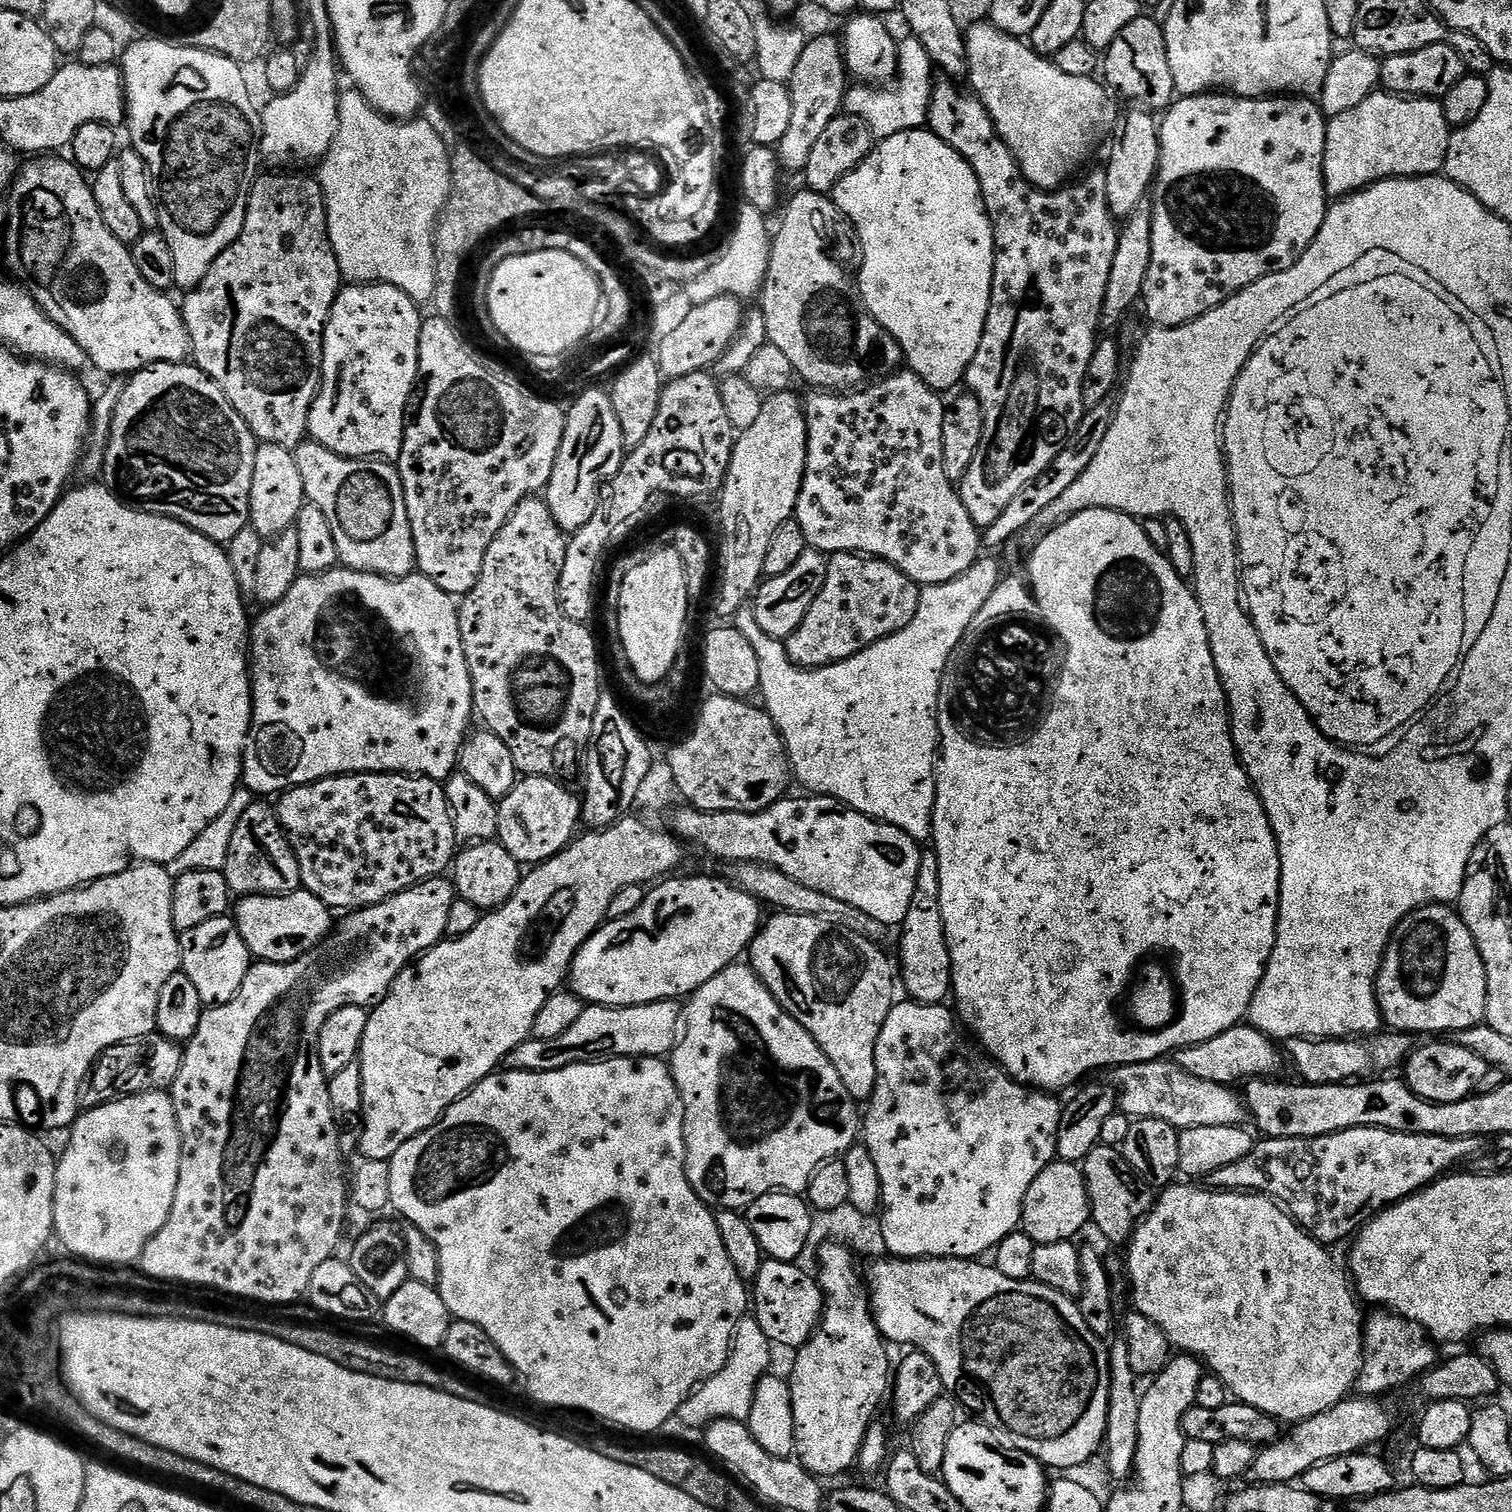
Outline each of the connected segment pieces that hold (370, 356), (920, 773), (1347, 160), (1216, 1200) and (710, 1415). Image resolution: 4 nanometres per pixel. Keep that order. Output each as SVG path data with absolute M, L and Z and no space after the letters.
M348 282L341 287L324 331L322 378L308 419L308 436L311 439L326 446L326 450L334 450L334 454L346 458L399 461L404 441L404 421L417 391L420 374L420 308L421 305L412 300L410 294L398 290L398 286Z
M985 555L977 560L974 566L970 566L970 570L966 570L966 574L962 574L950 582L923 585L918 598L918 610L914 614L910 626L898 630L893 636L887 636L878 642L874 642L866 650L862 650L842 662L831 664L825 668L801 668L800 665L795 664L788 657L785 641L775 640L773 636L766 634L766 630L762 630L762 626L758 626L755 611L751 607L745 606L736 613L734 617L735 628L744 635L746 642L750 642L750 646L754 646L754 654L758 654L758 674L760 675L758 692L759 695L764 695L763 707L766 709L769 718L774 722L776 729L780 731L780 737L784 739L784 748L788 752L788 767L795 783L797 780L804 787L801 789L818 796L833 796L835 800L840 800L846 806L866 814L870 818L880 820L890 826L898 826L898 830L910 834L910 838L914 838L918 842L931 841L932 815L934 814L934 798L936 797L936 765L938 763L938 753L942 748L940 687L944 684L944 671L947 668L949 671L950 661L955 657L966 630L976 623L982 606L986 606L986 602L990 602L990 594L994 594L994 590L998 590L1000 585L1002 579L1000 564L992 556L995 555Z
M1377 90L1354 110L1346 110L1346 114L1328 120L1324 189L1329 197L1343 198L1368 188L1377 180L1443 173L1452 134L1439 99L1394 96Z
M1181 1182L1173 1183L1171 1186L1163 1189L1159 1193L1158 1199L1153 1203L1151 1212L1139 1221L1136 1225L1135 1232L1132 1233L1132 1239L1127 1245L1126 1251L1126 1277L1132 1283L1132 1300L1135 1311L1142 1313L1146 1318L1150 1318L1150 1322L1154 1322L1161 1330L1168 1336L1169 1342L1172 1343L1173 1349L1179 1350L1181 1353L1189 1356L1195 1356L1197 1360L1201 1361L1209 1373L1218 1378L1222 1378L1222 1382L1228 1387L1229 1393L1239 1403L1249 1404L1258 1410L1262 1410L1266 1414L1270 1414L1275 1420L1281 1422L1299 1422L1302 1420L1309 1420L1314 1418L1314 1414L1322 1414L1326 1410L1333 1408L1335 1404L1341 1404L1342 1401L1349 1395L1348 1391L1353 1391L1356 1388L1356 1380L1360 1376L1362 1370L1362 1362L1364 1361L1364 1322L1365 1317L1360 1316L1361 1305L1358 1303L1357 1293L1354 1291L1353 1285L1350 1283L1350 1276L1347 1271L1344 1272L1336 1265L1336 1260L1331 1256L1329 1249L1325 1245L1319 1244L1311 1234L1305 1232L1275 1200L1271 1200L1268 1196L1259 1196L1257 1192L1225 1192L1223 1190L1209 1190L1207 1187L1191 1188L1188 1184L1180 1184Z
M754 1318L740 1321L736 1338L732 1342L732 1352L728 1355L726 1366L714 1374L706 1383L701 1384L680 1407L678 1420L688 1428L707 1429L715 1420L738 1420L746 1422L750 1418L750 1406L754 1406L754 1394L764 1376L769 1375L772 1364L772 1341L762 1334L762 1326Z

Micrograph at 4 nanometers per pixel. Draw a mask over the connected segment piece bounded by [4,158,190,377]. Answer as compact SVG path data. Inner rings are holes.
M36 158L33 164L28 164L19 169L18 175L13 183L11 193L8 197L8 222L4 236L4 260L8 263L8 268L13 277L19 283L23 284L33 298L38 302L38 306L49 316L49 318L58 326L62 326L62 330L66 330L66 334L70 334L70 338L74 338L74 342L78 342L78 346L82 346L85 357L100 372L108 372L109 377L123 376L140 371L141 368L148 368L151 364L182 364L189 359L190 349L188 347L188 331L184 325L184 318L181 309L174 301L168 297L167 291L150 286L150 282L146 282L146 278L142 278L142 274L138 274L138 266L134 266L134 258L129 245L118 242L118 238L114 238L114 234L110 234L106 222L102 222L102 210L98 210L98 202L94 202L94 194L89 177L76 165L71 159L56 160L60 158Z

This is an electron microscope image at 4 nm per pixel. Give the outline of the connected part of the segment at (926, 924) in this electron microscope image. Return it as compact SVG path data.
M924 850L920 854L920 869L918 870L918 882L914 886L914 898L910 902L910 914L906 914L900 932L900 964L898 960L898 972L902 977L902 988L909 992L911 999L918 1004L944 1004L945 1001L953 995L952 990L952 959L950 958L950 950L948 949L948 939L946 938L946 930L944 929L944 923L942 922L942 906L940 905L940 875L938 874L938 858L935 851Z

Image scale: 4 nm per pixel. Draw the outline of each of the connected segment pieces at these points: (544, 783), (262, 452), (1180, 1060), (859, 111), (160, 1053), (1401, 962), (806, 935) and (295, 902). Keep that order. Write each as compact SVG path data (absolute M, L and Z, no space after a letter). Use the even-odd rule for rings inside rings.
M526 776L517 779L514 790L510 790L510 794L506 794L506 798L499 801L498 842L521 866L543 864L545 860L557 856L567 848L577 835L576 823L579 825L582 820L582 804L564 788L567 787L559 780L551 780L545 776Z
M260 444L254 454L254 482L250 482L250 526L259 536L271 538L280 536L287 528L293 527L298 514L305 506L302 474L298 474L298 462L293 449Z
M1241 1022L1206 1042L1180 1049L1175 1053L1174 1063L1182 1066L1182 1070L1186 1070L1186 1074L1194 1074L1194 1078L1236 1086L1236 1083L1239 1085L1241 1082L1249 1080L1275 1077L1276 1071L1280 1068L1280 1056L1282 1060L1281 1049L1279 1052L1276 1048L1279 1048L1277 1041L1272 1037Z
M906 36L897 45L897 75L898 86L869 86L858 84L851 87L844 97L845 111L862 118L870 129L875 141L882 141L894 134L907 132L910 129L923 128L927 125L929 102L934 87L934 65L925 47L913 36Z
M158 1030L145 1036L133 1048L136 1049L128 1056L128 1044L115 1044L96 1059L92 1065L90 1079L82 1092L82 1104L85 1109L139 1092L163 1092L171 1089L174 1078L178 1078L178 1070L182 1066L184 1048L177 1041L166 1039ZM128 1060L132 1063L132 1068L128 1068Z
M1427 904L1403 920L1396 929L1376 979L1376 1000L1380 1004L1380 1015L1389 1029L1397 1032L1449 1032L1455 1034L1483 1024L1486 1020L1486 970L1480 957L1474 934L1466 926L1455 907L1446 904Z
M777 911L776 916L772 916L763 921L759 934L752 940L750 949L750 966L758 974L758 978L772 991L774 998L786 1010L786 1014L790 1014L798 1022L802 1022L802 1026L806 1026L806 1030L814 1038L814 1042L818 1042L818 1046L822 1046L822 1050L826 1054L826 1058L830 1058L830 1062L834 1062L834 1070L838 1070L838 1078L842 1078L842 1082L846 1082L846 1090L850 1090L850 1094L858 1102L867 1102L871 1100L874 1090L876 1089L876 1079L878 1078L878 1066L876 1065L876 1043L878 1042L878 1034L882 1034L882 1026L886 1022L886 1018L890 1014L896 988L898 992L898 980L894 975L894 964L888 961L888 956L879 947L877 941L869 940L867 936L863 936L860 932L850 930L844 924L835 924L826 918L810 918L802 914L794 914L793 912Z
M303 890L278 896L246 896L239 903L234 908L234 919L242 934L242 942L246 942L246 946L257 961L266 964L285 964L302 958L319 944L323 944L334 927L333 913L330 909L318 898L314 898L314 894Z

